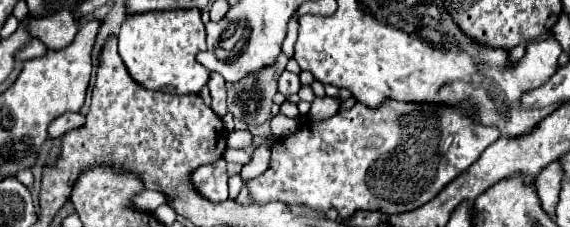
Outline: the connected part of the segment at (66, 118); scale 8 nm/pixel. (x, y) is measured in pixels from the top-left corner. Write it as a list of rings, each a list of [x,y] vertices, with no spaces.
[[[63,113],[49,125],[49,137],[61,137],[71,129],[77,129],[85,123],[85,117],[81,113]]]

